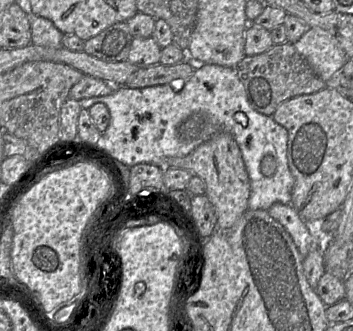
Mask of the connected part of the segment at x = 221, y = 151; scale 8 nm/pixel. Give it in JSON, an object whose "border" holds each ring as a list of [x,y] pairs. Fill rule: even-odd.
{"border":[[[219,133],[207,142],[198,146],[189,155],[184,157],[171,157],[165,160],[164,165],[157,165],[162,168],[184,169],[200,177],[206,184],[206,196],[213,205],[217,216],[217,227],[219,229],[231,228],[238,219],[248,210],[250,197],[250,180],[242,158],[241,150],[229,133]]]}

